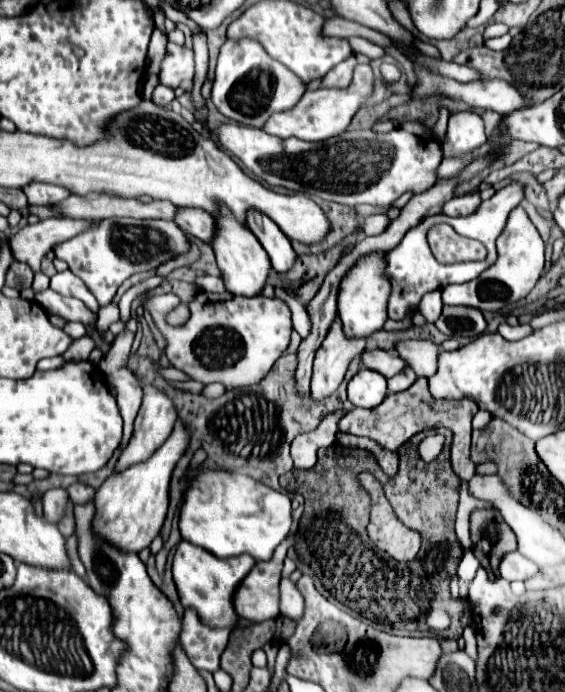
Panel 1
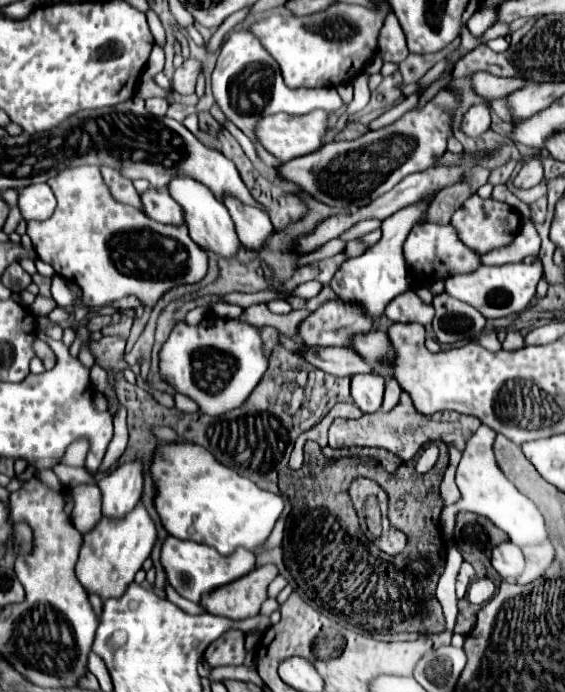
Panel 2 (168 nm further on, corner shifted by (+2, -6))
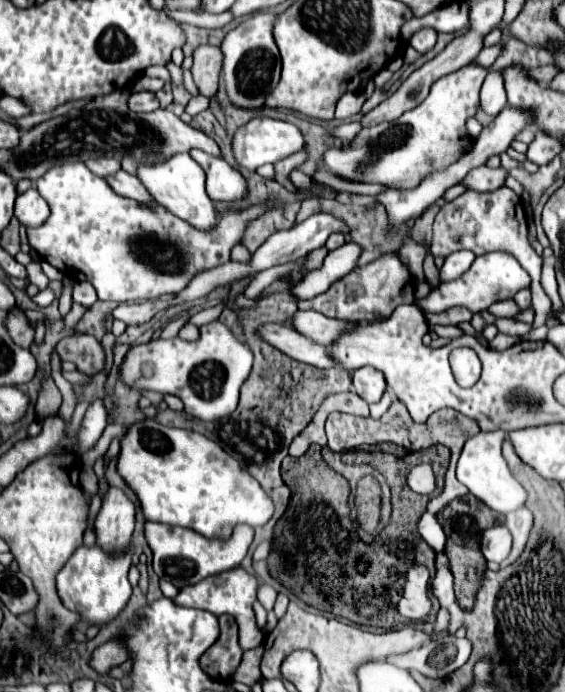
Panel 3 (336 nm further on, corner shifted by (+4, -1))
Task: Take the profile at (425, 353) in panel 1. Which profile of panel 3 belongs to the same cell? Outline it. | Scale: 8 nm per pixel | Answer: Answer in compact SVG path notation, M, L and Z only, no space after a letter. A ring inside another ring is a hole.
M298 311L294 315L292 325L296 327L296 331L300 331L308 339L312 339L324 347L332 347L332 343L336 343L336 339L340 339L342 335L352 333L356 327L360 327L360 323L332 319L322 313L316 313L316 311Z

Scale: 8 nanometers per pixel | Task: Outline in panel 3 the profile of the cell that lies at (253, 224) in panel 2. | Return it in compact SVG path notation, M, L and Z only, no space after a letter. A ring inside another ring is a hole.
M192 151L190 157L206 171L206 191L212 201L234 203L248 195L248 183L244 175L230 167L224 159L206 155L202 151Z

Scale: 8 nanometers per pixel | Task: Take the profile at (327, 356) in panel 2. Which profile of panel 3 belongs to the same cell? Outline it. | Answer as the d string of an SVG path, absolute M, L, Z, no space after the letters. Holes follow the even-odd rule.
M272 323L266 327L260 327L260 335L274 345L276 349L280 349L282 353L286 353L288 357L320 367L320 369L330 369L330 367L338 367L338 363L332 359L328 347L320 345L320 343L312 343L312 339L300 335L292 325L288 323Z

